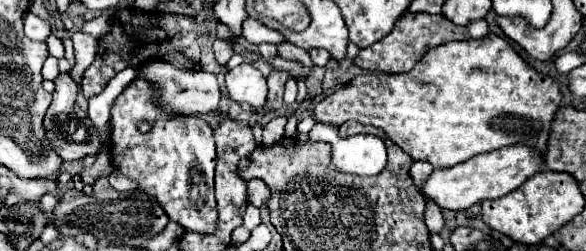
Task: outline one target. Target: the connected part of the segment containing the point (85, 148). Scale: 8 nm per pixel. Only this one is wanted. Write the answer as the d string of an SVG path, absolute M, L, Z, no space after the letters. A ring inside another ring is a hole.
M61 72L57 78L55 78L55 92L53 92L53 102L45 114L45 120L43 120L43 128L47 130L47 138L51 138L53 146L55 146L55 154L59 154L59 158L63 158L63 162L71 162L71 160L81 160L85 154L97 154L99 152L99 132L97 128L89 122L89 120L79 120L73 112L73 102L77 98L77 92L79 92L79 84L75 84L75 80L71 78L71 74L67 72ZM79 128L85 128L87 134L85 134L85 140L77 142L75 140L75 132Z

